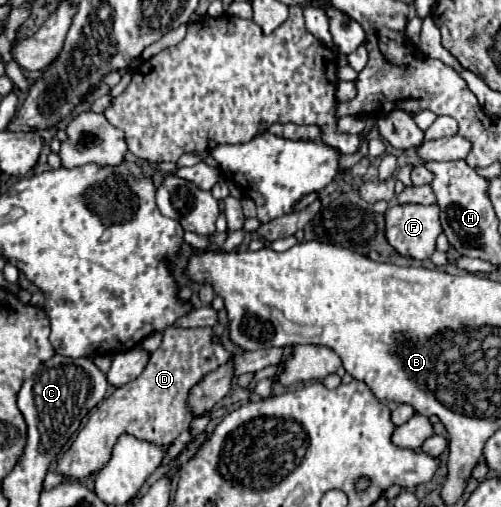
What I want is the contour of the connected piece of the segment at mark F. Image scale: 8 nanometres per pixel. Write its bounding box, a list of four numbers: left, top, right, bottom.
[385,205,441,259]

